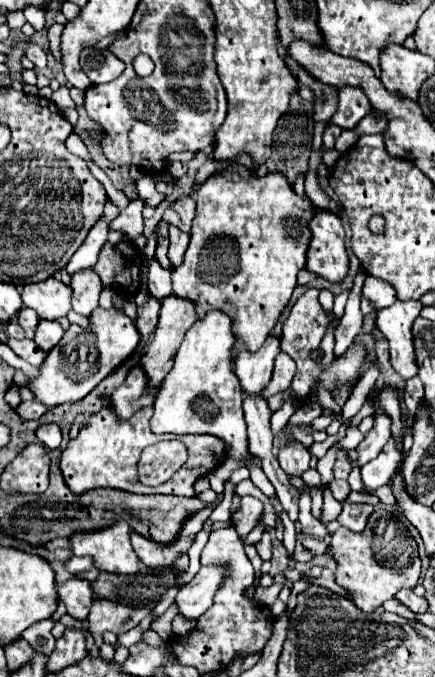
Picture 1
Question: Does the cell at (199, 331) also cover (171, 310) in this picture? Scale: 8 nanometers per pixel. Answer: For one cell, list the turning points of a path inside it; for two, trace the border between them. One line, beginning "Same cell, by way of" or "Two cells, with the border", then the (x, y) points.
Two cells, with the border (160, 384), (174, 365), (175, 355), (183, 342), (187, 329), (198, 318)

